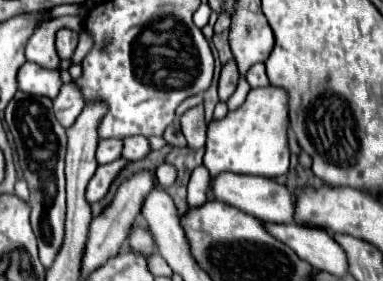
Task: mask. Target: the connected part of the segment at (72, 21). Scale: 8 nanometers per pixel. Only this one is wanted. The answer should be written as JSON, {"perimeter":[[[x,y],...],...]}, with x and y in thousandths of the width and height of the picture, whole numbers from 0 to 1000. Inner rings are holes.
{"perimeter":[[[162,57],[162,64],[136,64],[115,71],[110,85],[94,93],[89,121],[68,149],[68,214],[94,221],[115,242],[151,242],[157,206],[141,171],[141,135],[157,100],[188,100],[188,107],[214,107],[219,71],[209,57]]]}

